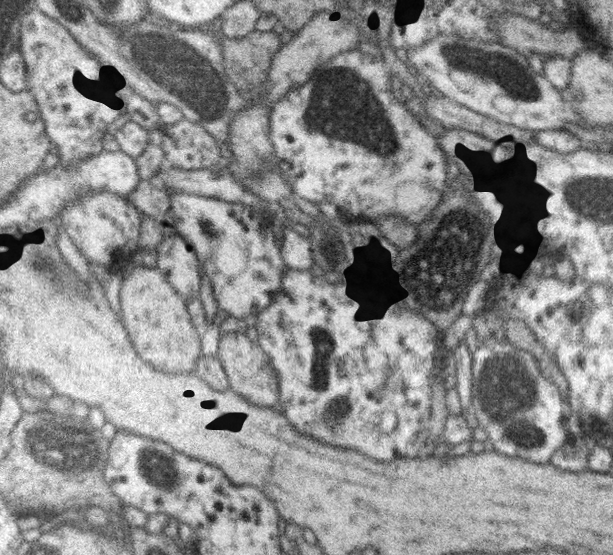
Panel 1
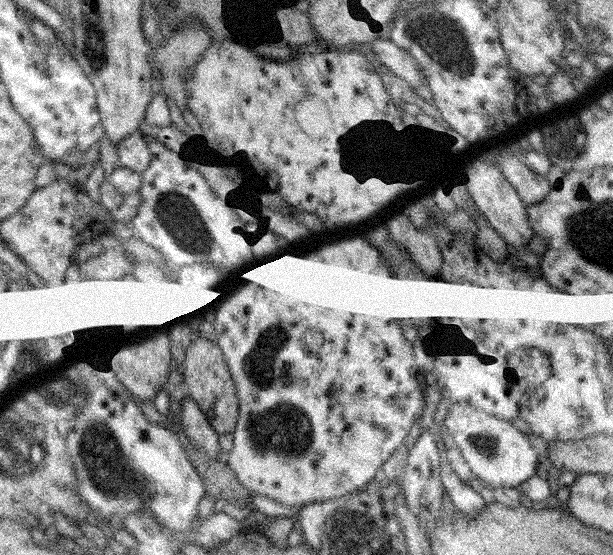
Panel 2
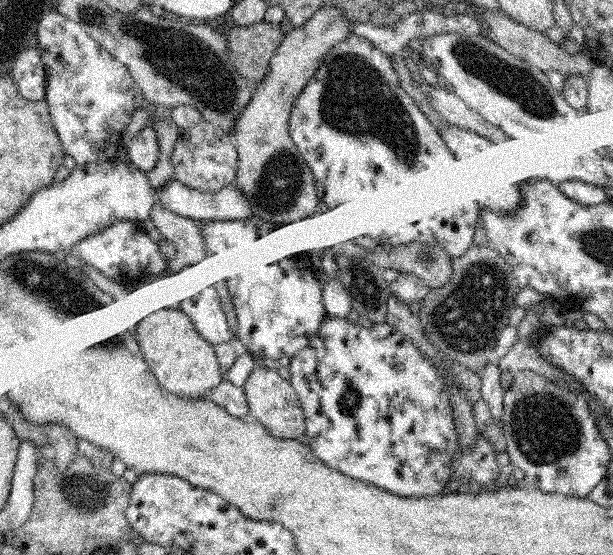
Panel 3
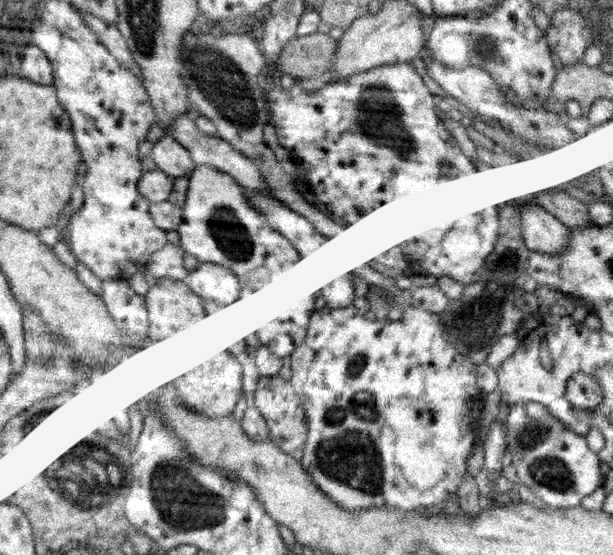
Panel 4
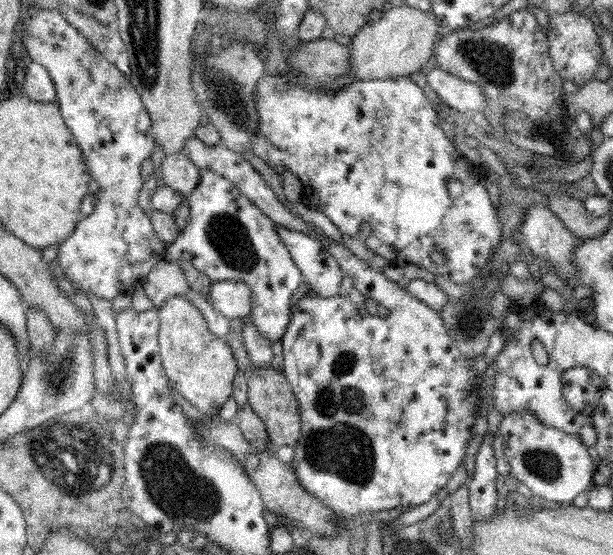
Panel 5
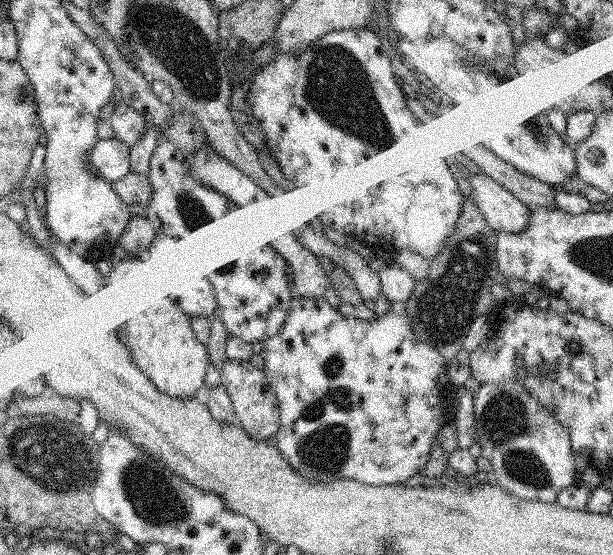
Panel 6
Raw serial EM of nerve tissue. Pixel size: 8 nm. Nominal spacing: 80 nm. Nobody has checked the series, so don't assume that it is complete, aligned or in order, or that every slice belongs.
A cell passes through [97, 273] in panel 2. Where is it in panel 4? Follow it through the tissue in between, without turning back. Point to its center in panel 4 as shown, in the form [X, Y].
[168, 262]

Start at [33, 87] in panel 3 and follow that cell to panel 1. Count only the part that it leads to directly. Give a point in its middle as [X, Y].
[11, 73]

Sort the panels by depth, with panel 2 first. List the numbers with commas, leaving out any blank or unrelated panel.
2, 5, 4, 6, 1, 3

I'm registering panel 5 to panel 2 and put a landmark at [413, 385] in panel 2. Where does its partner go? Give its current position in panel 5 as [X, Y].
[470, 409]

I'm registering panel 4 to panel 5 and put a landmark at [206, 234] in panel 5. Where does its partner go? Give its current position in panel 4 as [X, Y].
[199, 221]

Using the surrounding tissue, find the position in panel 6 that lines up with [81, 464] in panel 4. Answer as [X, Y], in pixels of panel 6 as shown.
[46, 447]

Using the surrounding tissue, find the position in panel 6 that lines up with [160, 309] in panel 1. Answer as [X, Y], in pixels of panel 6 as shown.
[166, 327]

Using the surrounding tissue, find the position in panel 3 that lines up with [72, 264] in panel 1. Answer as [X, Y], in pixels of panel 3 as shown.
[81, 282]

